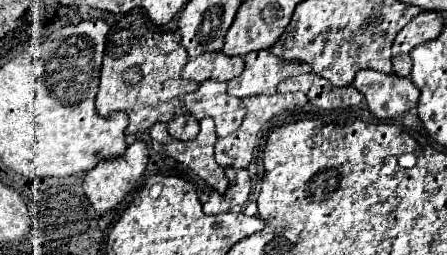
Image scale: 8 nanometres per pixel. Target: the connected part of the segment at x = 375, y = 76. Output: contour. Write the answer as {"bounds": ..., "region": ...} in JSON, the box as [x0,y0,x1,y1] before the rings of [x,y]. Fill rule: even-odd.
{"bounds":[353,71,419,119],"region":[[[359,71],[353,81],[369,105],[369,111],[377,119],[397,119],[417,105],[419,89],[405,77],[385,75],[379,71]]]}

